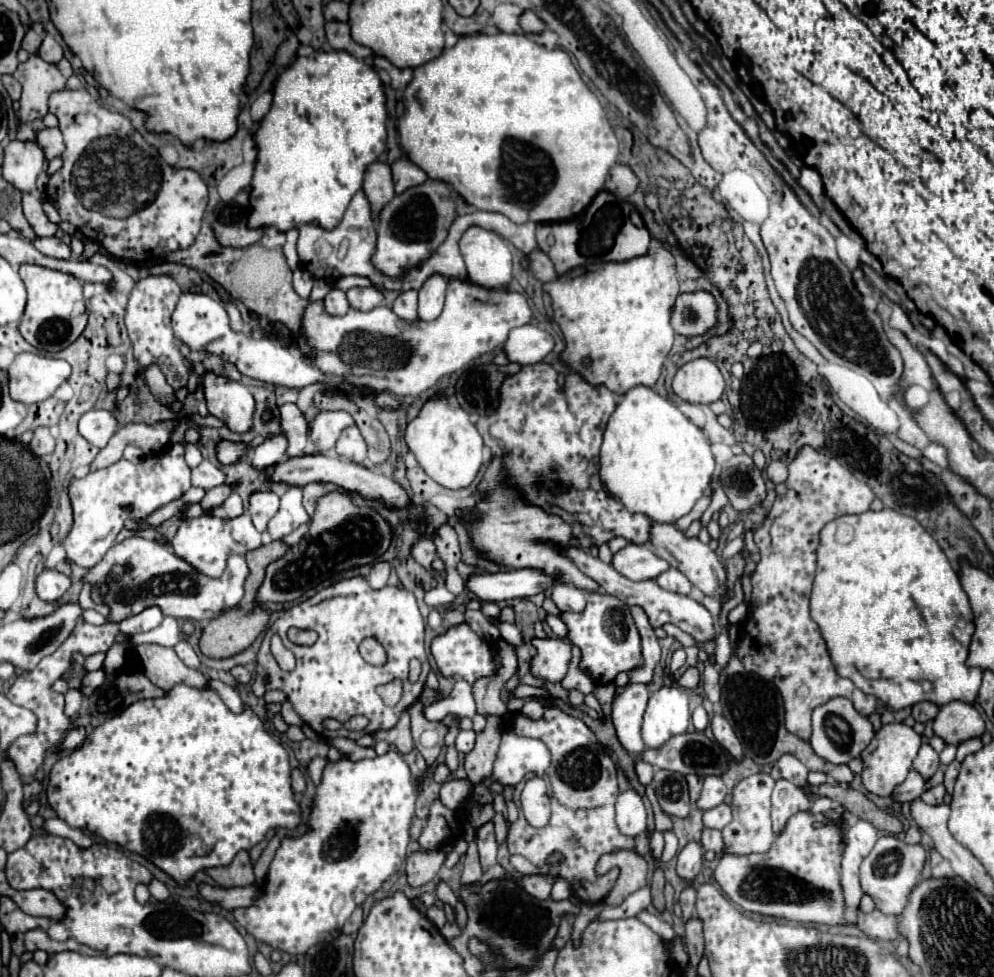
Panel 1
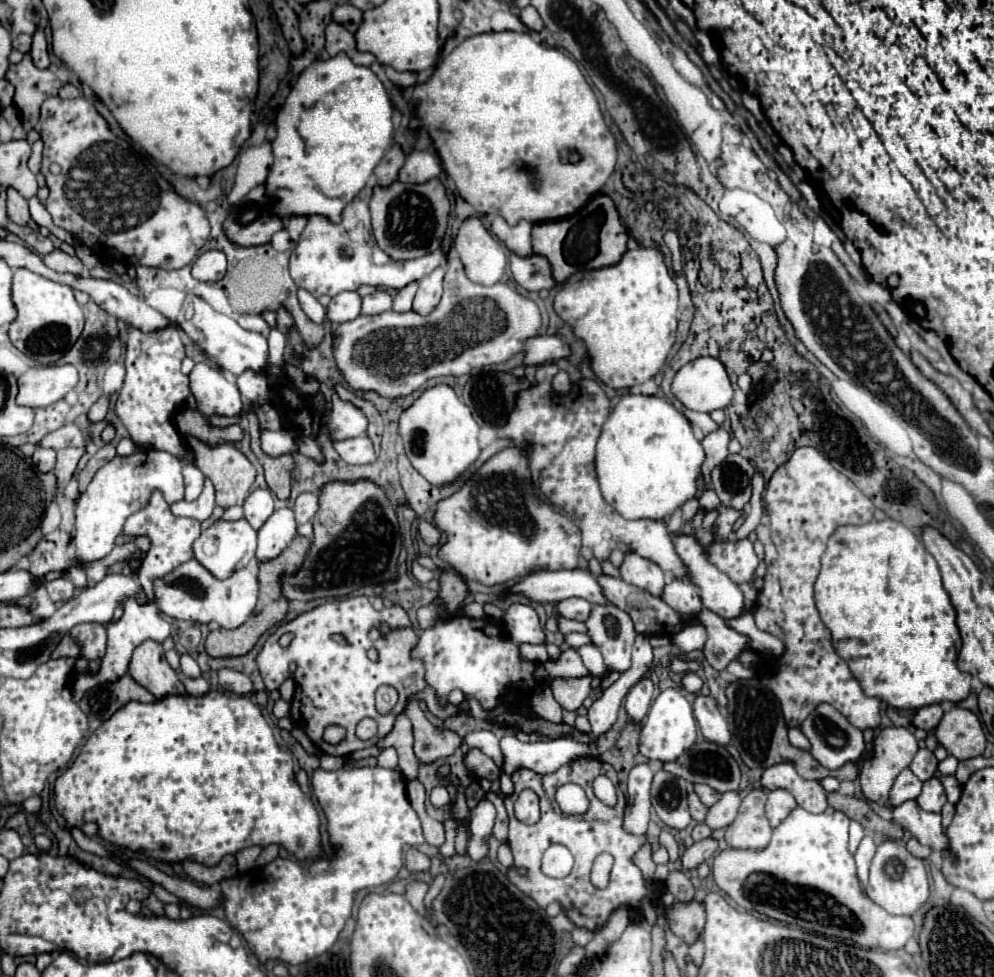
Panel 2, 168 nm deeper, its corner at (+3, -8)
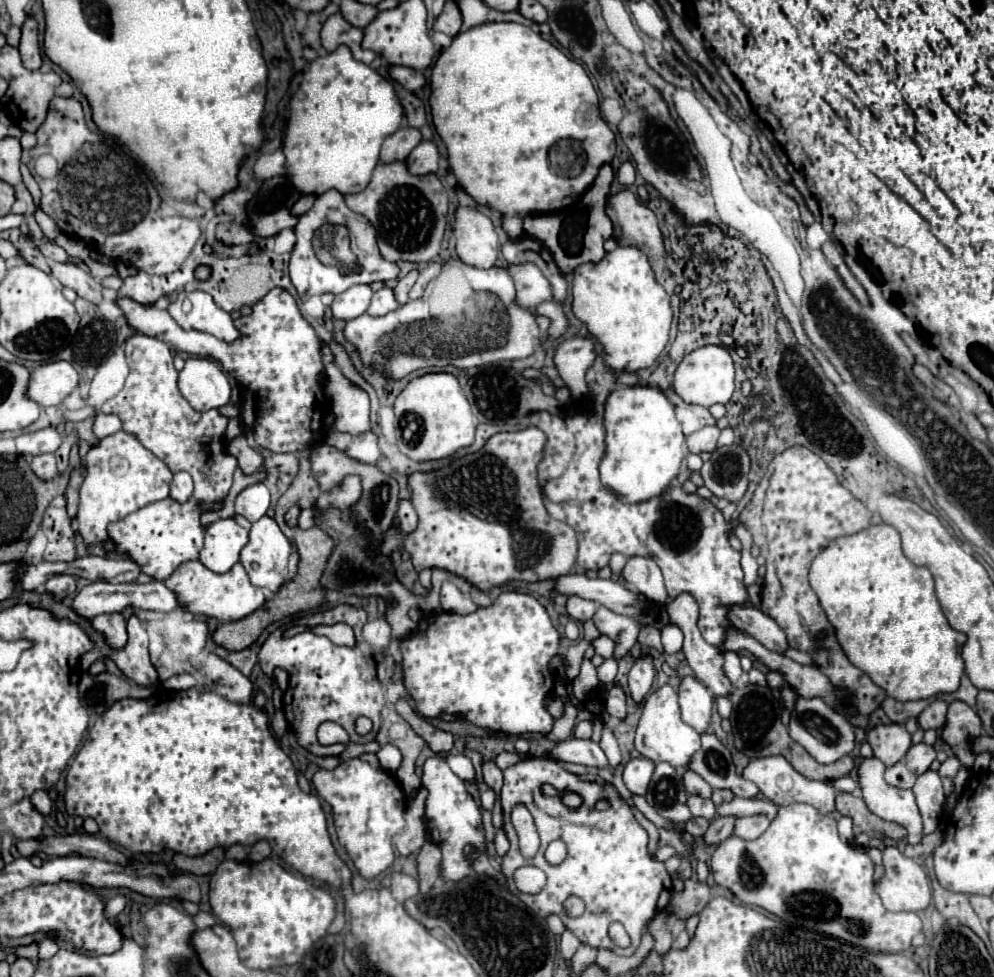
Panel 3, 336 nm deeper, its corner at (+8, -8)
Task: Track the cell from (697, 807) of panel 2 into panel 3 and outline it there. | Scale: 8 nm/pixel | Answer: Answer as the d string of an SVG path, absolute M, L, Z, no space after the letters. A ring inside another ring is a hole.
M688 797L688 807L690 807L690 811L692 811L694 817L714 819L714 815L716 815L716 805L712 803L712 799L704 799L704 797Z

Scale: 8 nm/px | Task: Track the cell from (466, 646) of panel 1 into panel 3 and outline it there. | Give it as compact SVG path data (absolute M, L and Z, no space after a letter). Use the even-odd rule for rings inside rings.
M502 593L490 607L478 607L470 615L430 613L418 623L412 637L400 641L404 687L416 703L422 717L440 717L442 713L462 713L470 723L508 735L550 733L554 719L546 709L546 697L552 693L550 661L560 651L560 633L552 625L544 605L528 593Z

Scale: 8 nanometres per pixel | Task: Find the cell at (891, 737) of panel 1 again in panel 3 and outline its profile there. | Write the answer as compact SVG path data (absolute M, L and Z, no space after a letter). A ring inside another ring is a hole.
M890 723L890 725L876 725L866 735L874 757L878 757L886 767L904 759L910 747L910 733L905 723Z

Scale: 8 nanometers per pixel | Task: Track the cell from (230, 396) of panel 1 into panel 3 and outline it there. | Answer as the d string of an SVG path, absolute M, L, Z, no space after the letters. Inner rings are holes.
M190 357L178 375L178 389L196 411L218 409L230 403L230 383L212 359Z

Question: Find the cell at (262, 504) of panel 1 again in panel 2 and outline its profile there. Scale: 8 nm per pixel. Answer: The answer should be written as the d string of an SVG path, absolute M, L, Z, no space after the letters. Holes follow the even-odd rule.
M255 489L245 499L245 519L253 529L259 529L275 511L275 501L269 489Z

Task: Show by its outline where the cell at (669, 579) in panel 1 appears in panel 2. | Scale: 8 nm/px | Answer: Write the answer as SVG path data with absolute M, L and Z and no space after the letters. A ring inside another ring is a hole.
M673 579L665 585L661 599L683 617L693 617L701 611L699 589L689 579Z

